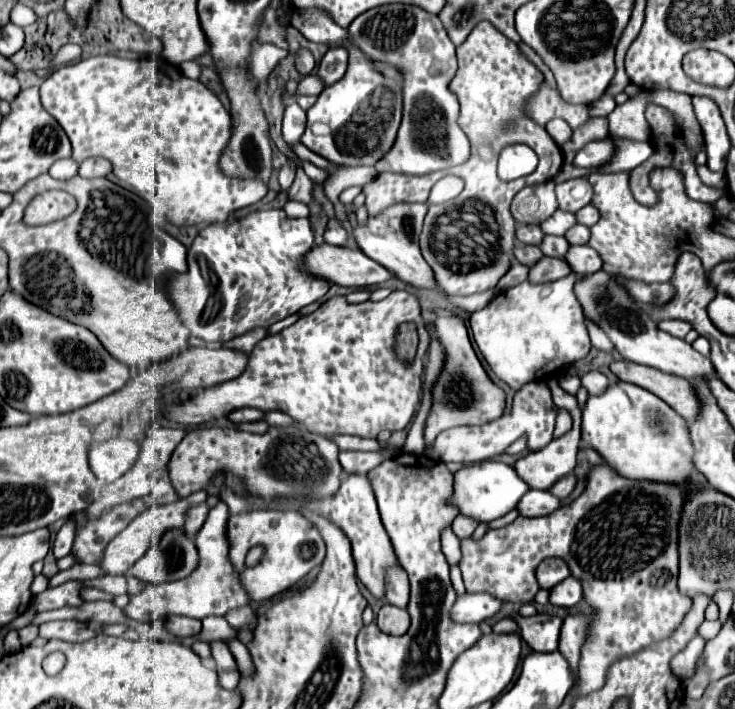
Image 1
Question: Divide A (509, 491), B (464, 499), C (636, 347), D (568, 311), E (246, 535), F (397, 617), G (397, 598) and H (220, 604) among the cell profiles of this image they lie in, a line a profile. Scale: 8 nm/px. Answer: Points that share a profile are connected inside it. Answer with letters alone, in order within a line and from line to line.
A B
C
D
E
F
G
H

